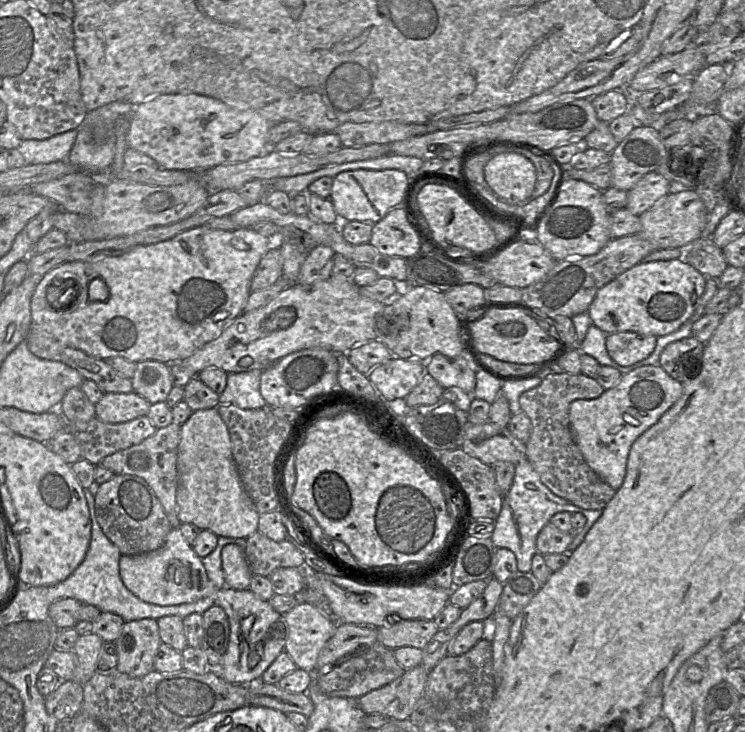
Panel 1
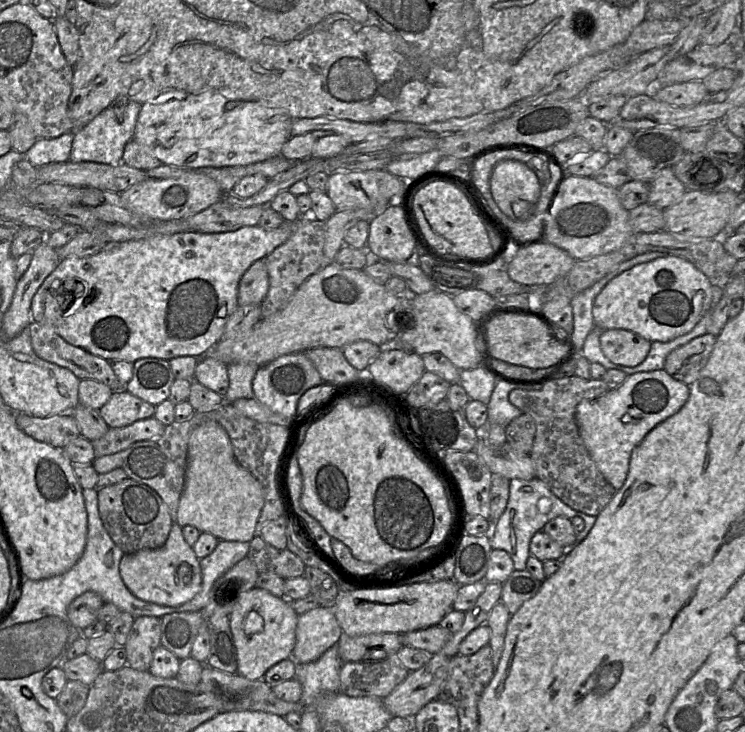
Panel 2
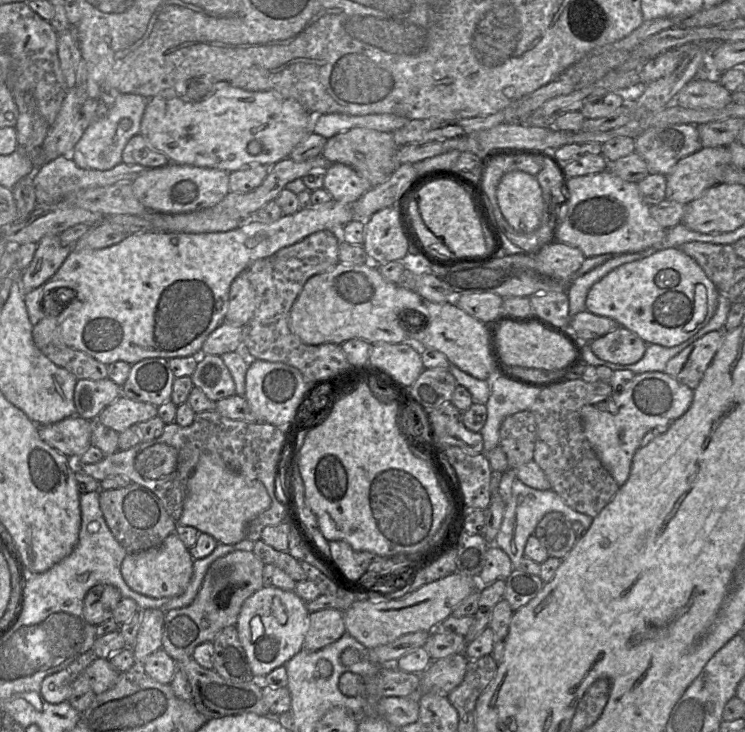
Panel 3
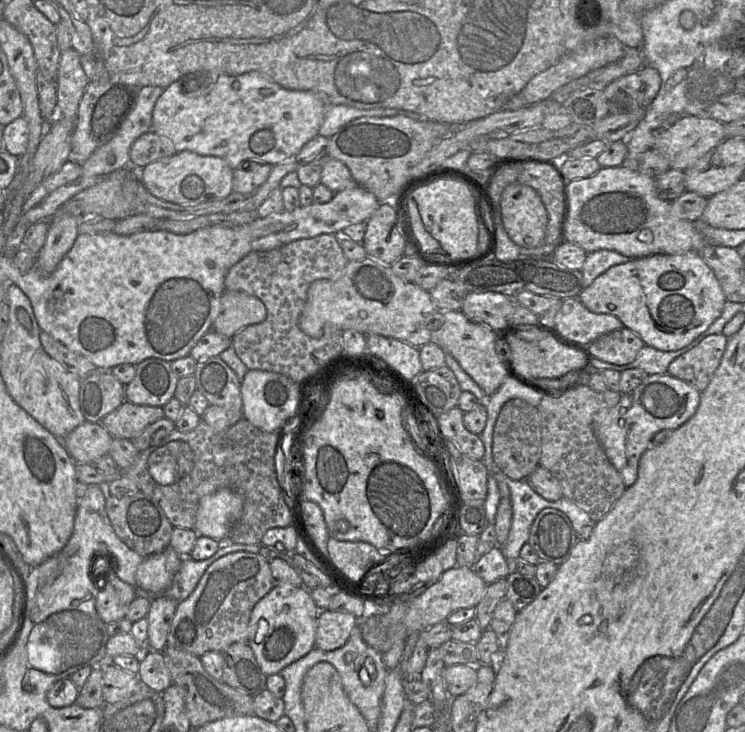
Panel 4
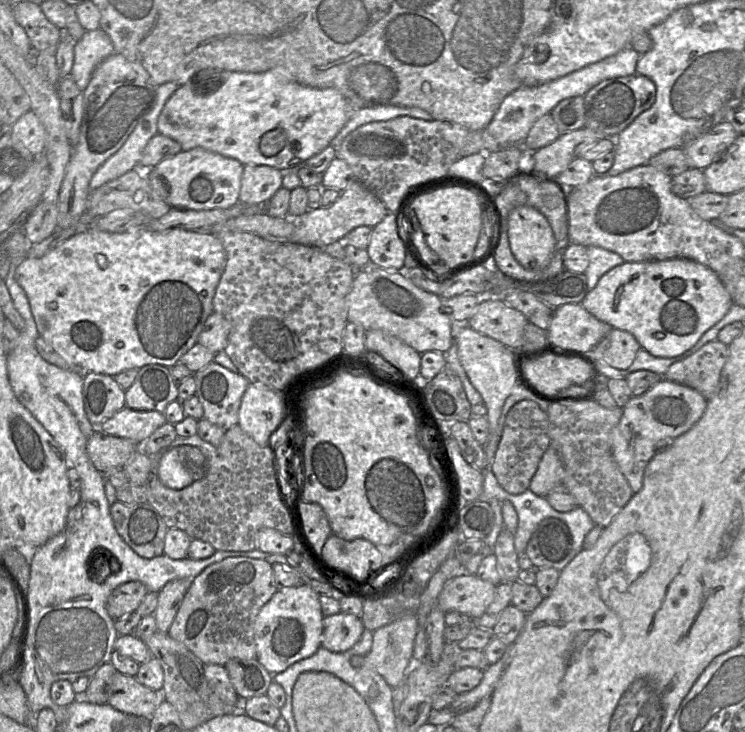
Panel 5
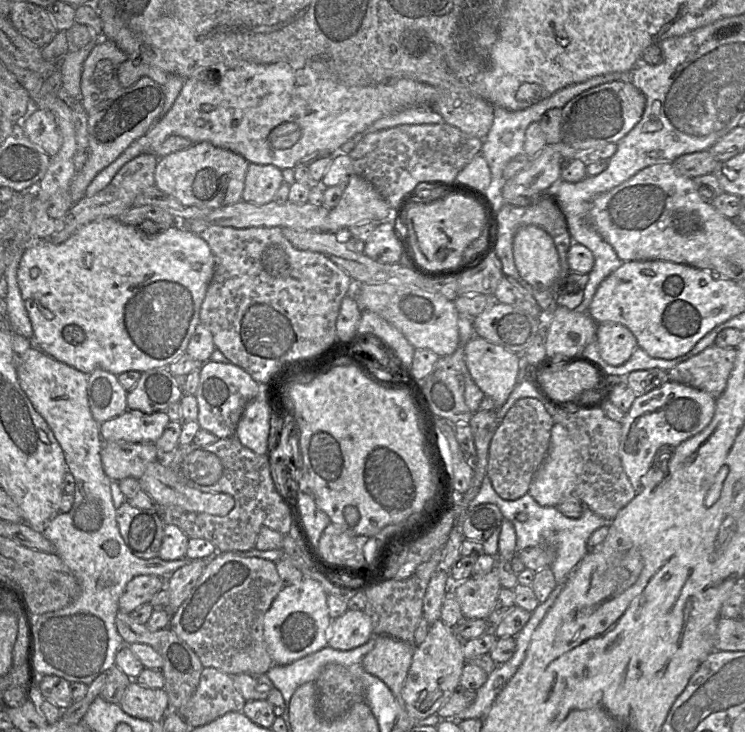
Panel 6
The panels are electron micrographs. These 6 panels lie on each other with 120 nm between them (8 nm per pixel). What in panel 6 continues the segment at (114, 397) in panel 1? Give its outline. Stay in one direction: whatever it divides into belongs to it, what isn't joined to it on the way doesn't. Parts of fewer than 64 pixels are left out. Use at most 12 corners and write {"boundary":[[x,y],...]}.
{"boundary":[[126,410],[99,424],[103,442],[155,444],[166,412]]}

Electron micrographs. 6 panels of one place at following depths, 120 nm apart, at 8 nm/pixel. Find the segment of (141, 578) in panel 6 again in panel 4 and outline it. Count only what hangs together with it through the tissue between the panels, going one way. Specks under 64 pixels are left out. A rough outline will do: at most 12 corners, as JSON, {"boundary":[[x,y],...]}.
{"boundary":[[113,570],[101,583],[95,603],[105,624],[124,619],[136,588]]}

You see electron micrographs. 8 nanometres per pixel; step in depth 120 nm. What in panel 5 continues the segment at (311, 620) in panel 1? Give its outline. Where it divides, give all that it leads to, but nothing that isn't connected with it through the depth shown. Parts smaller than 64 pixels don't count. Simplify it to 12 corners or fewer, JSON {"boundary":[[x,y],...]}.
{"boundary":[[340,612],[324,617],[321,647],[351,649],[364,625]]}

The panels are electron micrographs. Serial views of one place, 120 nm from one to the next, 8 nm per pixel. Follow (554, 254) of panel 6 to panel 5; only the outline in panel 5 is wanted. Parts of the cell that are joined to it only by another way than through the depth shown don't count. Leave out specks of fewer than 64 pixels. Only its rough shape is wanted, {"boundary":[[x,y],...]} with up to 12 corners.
{"boundary":[[526,205],[510,212],[517,262],[546,267],[555,238],[546,217]]}

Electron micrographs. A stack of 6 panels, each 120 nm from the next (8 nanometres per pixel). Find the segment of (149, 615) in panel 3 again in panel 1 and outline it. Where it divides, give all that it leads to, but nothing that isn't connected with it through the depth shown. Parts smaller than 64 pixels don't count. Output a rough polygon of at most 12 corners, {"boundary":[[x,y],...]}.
{"boundary":[[125,622],[115,642],[116,669],[131,677],[154,670],[158,622]]}

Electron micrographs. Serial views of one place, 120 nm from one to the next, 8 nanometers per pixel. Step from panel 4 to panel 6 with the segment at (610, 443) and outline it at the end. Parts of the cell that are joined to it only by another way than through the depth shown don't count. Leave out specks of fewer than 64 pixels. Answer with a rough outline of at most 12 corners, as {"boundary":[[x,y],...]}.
{"boundary":[[672,381],[635,398],[619,455],[636,494],[657,450],[705,429],[715,402]]}

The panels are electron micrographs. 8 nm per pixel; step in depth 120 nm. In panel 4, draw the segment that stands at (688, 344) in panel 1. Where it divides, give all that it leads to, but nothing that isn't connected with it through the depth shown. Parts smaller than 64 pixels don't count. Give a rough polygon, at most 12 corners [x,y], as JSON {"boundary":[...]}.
{"boundary":[[707,336],[675,358],[667,373],[702,392],[727,339]]}

